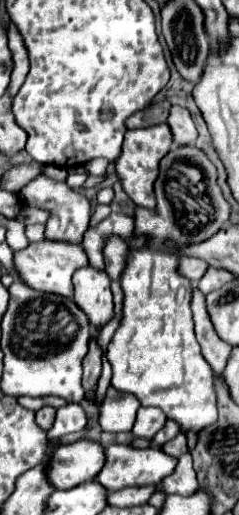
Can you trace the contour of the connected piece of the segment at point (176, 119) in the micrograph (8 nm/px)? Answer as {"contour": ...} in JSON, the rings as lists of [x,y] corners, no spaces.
{"contour":[[[172,105],[170,117],[168,117],[168,127],[172,131],[174,145],[184,147],[184,145],[194,145],[198,139],[198,131],[194,127],[194,121],[190,117],[190,111],[180,105]]]}

